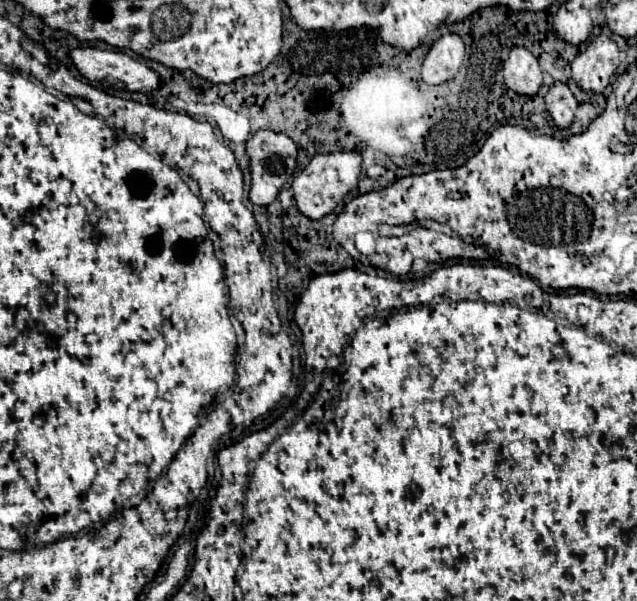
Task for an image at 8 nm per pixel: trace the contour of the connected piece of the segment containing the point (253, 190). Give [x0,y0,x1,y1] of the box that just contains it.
[246,130,296,206]

